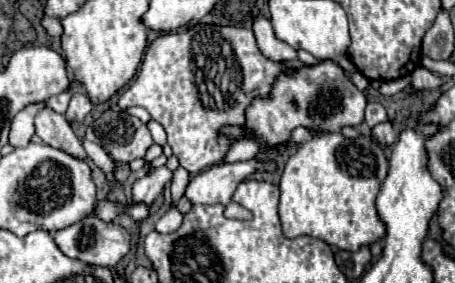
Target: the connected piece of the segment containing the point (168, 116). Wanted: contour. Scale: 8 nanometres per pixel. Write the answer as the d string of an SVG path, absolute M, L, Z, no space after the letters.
M198 23L190 29L160 33L150 43L144 55L142 71L138 73L136 81L122 93L118 105L122 109L128 109L132 105L144 107L152 115L152 119L158 121L166 129L168 145L172 147L180 165L194 177L200 171L216 163L222 163L224 153L230 149L234 141L222 137L220 127L222 125L242 125L244 109L250 105L250 99L268 95L274 83L274 77L282 71L286 71L284 65L270 61L268 57L260 53L252 29Z

